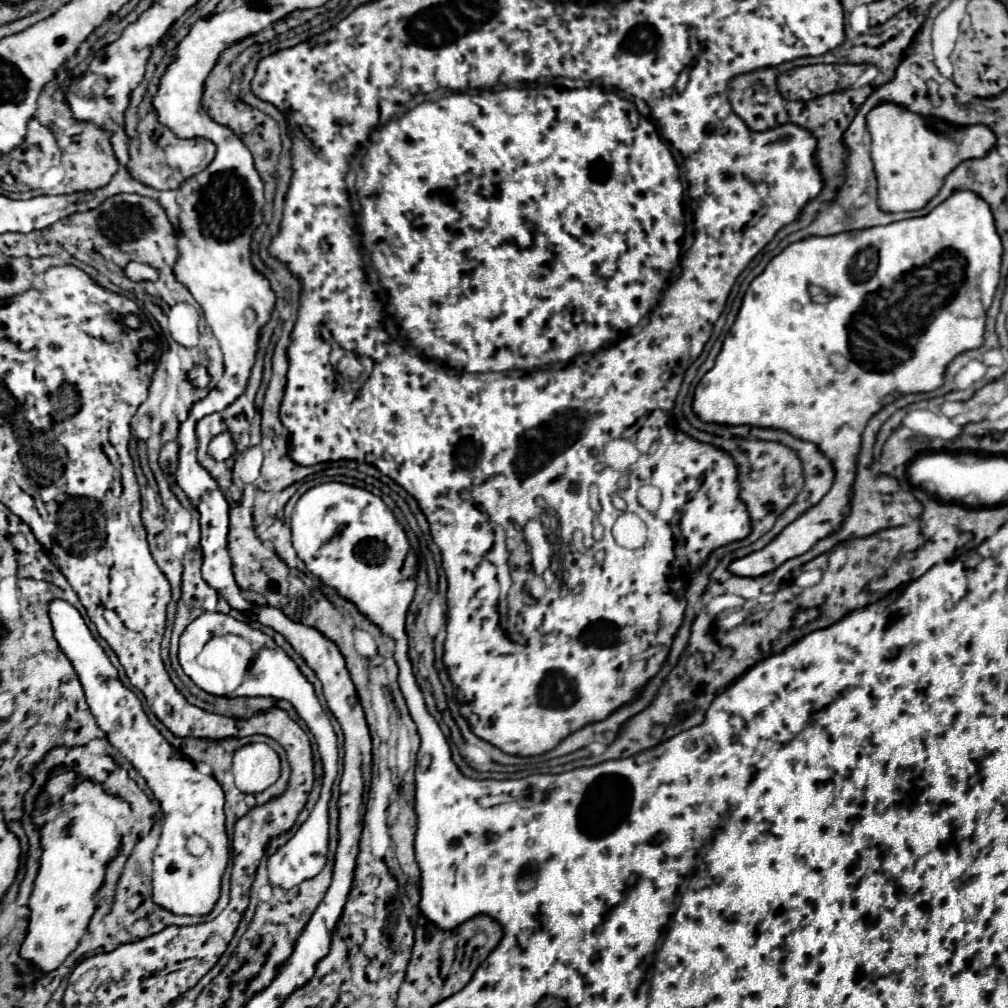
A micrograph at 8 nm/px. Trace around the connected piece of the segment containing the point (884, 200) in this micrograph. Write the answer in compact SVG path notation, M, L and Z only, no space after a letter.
M877 105L867 115L867 129L873 139L871 159L879 181L877 205L885 213L923 209L961 161L985 157L997 141L993 131L985 125L947 125L935 119L915 117L915 113L899 109L899 105Z

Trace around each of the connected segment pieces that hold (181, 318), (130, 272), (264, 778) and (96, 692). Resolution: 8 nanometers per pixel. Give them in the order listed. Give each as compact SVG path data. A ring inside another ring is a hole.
M179 303L171 309L169 313L169 331L171 337L181 343L183 347L195 347L197 345L197 321L199 321L199 313L195 307L191 307L189 303Z
M129 263L125 267L125 273L131 281L157 281L159 273L157 269L153 269L151 265L145 265L145 263Z
M249 743L233 755L235 785L243 793L259 793L279 779L279 757L267 743Z
M55 599L49 607L49 617L55 629L55 639L59 643L59 647L63 649L63 653L69 657L69 661L73 663L79 681L85 689L85 697L87 703L91 707L91 713L97 719L97 725L103 729L103 733L107 735L109 743L137 769L137 773L147 781L147 787L153 791L155 799L161 805L161 813L163 813L163 829L161 829L161 837L159 837L159 845L153 853L153 901L157 905L161 905L163 909L173 911L175 915L207 915L217 899L219 899L219 891L221 891L221 875L227 867L229 861L229 839L225 833L225 813L223 813L223 789L221 785L211 777L211 775L203 775L191 761L187 761L179 751L175 753L173 747L163 739L163 735L149 723L141 701L137 699L137 695L123 687L123 683L119 681L117 669L111 665L107 653L103 651L103 647L95 641L95 637L91 635L85 619L81 617L81 613L67 601L63 599ZM191 835L201 835L205 837L205 841L209 843L207 851L201 857L193 857L187 849L187 839Z

